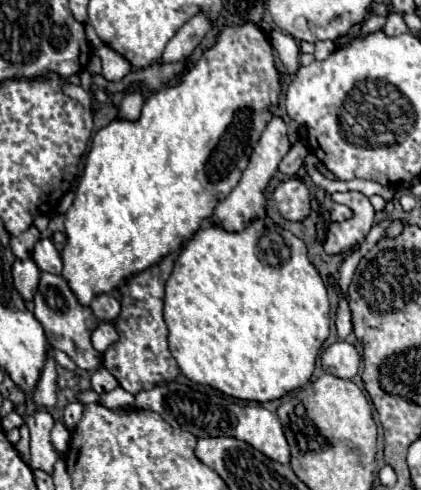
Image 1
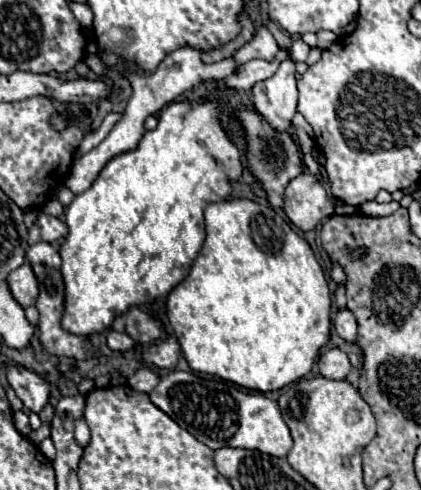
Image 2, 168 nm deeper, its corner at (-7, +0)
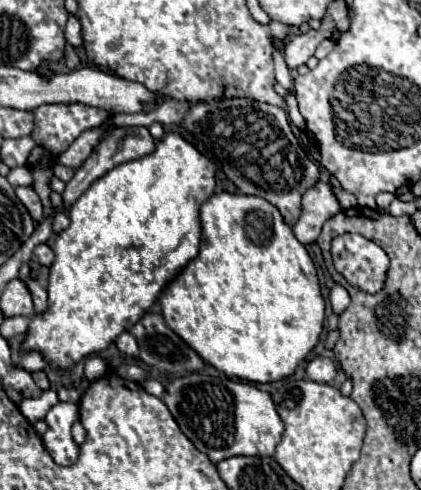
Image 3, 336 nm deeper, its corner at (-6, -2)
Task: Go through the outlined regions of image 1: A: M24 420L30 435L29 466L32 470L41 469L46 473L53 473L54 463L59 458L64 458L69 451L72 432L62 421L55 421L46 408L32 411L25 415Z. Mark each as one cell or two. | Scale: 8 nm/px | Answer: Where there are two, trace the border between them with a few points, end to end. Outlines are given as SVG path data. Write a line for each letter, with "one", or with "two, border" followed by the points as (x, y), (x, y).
A: two, border (55, 421), (50, 432), (50, 442), (59, 457)

